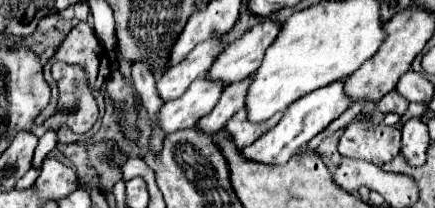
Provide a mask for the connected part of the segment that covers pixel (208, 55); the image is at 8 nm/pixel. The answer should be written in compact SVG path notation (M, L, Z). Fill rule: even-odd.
M214 35L202 43L198 43L184 61L180 61L178 65L170 67L156 83L156 89L160 93L160 97L164 101L168 99L176 99L180 97L188 85L198 79L204 77L208 73L208 69L212 67L216 53L222 49L222 37Z

